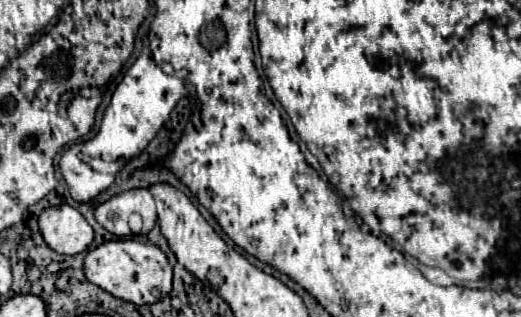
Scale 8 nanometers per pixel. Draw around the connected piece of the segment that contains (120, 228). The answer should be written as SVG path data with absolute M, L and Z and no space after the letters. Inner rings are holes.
M131 189L125 193L119 193L99 205L95 209L95 219L99 225L103 225L109 233L117 237L129 237L131 229L127 225L127 219L131 213L139 213L143 219L143 235L147 235L155 223L157 223L157 211L155 201L149 193L149 189Z

